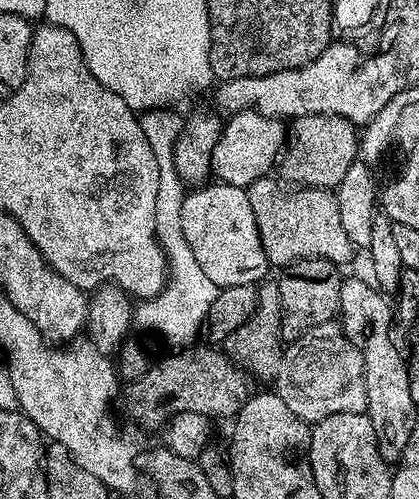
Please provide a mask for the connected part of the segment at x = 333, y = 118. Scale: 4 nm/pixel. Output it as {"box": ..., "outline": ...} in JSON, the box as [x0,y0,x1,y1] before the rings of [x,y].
{"box":[279,114,358,190],"outline":[[[335,114],[299,116],[288,125],[287,143],[279,160],[279,172],[281,168],[282,174],[293,186],[336,190],[343,178],[349,175],[349,167],[358,156],[358,125]]]}

